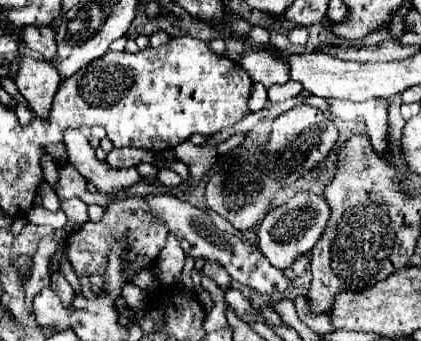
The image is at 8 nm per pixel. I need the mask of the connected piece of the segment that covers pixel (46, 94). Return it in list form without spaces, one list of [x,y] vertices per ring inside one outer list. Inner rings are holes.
[[[21,58],[21,70],[17,74],[17,88],[29,100],[29,106],[41,120],[47,120],[51,110],[51,100],[61,84],[59,72],[47,60]],[[29,62],[33,62],[33,74],[29,70]]]

